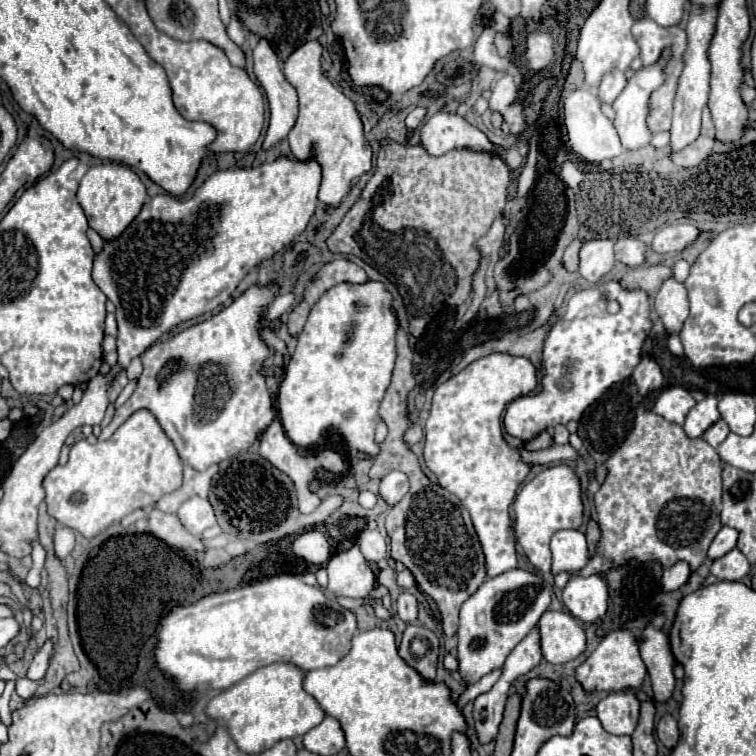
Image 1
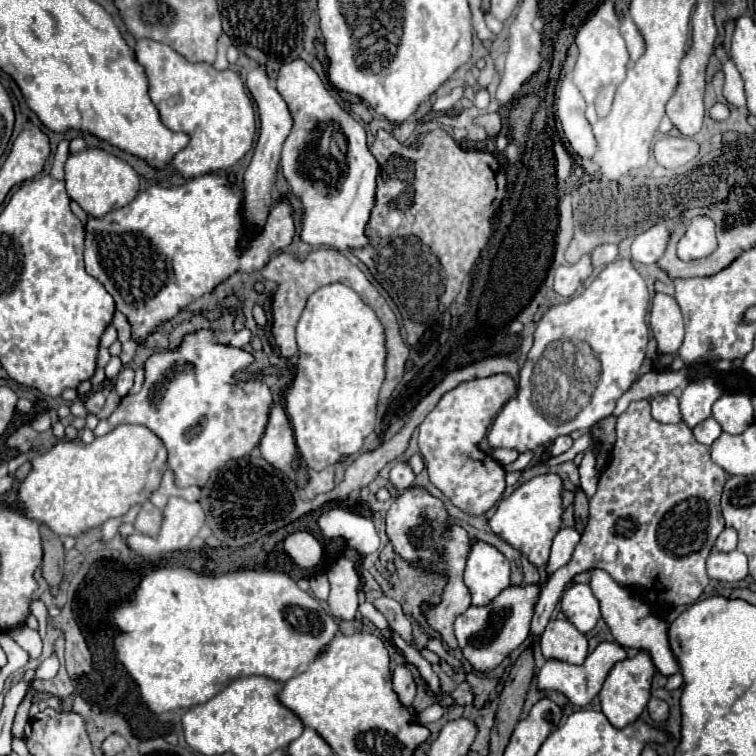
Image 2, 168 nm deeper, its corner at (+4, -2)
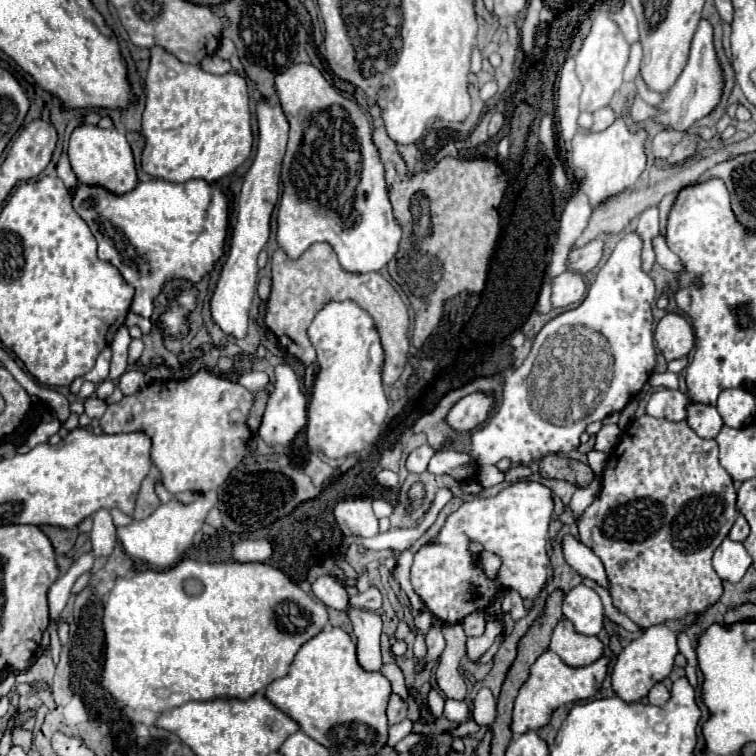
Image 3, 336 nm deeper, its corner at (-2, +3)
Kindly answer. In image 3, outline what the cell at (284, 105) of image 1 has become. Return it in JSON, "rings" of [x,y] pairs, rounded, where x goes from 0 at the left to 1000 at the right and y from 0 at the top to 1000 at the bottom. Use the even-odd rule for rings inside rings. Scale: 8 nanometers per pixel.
{"rings":[[[341,134],[341,168],[344,168],[344,184],[341,197],[333,221],[328,224],[317,263],[315,263],[315,287],[307,306],[307,319],[302,329],[299,348],[294,353],[291,369],[286,374],[286,382],[280,388],[278,411],[283,427],[296,438],[296,443],[320,448],[328,438],[328,419],[331,419],[331,403],[339,390],[341,377],[341,335],[349,329],[354,313],[357,313],[357,284],[370,258],[370,221],[373,208],[378,200],[378,184],[381,184],[381,160],[370,144],[370,139],[360,142],[354,134]]]}

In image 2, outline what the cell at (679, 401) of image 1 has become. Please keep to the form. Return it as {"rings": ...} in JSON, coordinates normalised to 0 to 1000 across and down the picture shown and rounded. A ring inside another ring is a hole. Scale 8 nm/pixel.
{"rings":[[[873,521],[873,524],[865,524],[862,526],[862,550],[870,556],[870,558],[902,558],[902,550],[899,550],[899,534],[897,534],[897,526],[892,521]]]}

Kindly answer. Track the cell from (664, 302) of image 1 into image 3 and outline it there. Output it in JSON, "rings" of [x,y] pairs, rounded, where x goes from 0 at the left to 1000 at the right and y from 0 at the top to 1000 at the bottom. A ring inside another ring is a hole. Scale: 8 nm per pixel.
{"rings":[[[884,414],[873,422],[865,438],[868,459],[876,464],[881,478],[910,472],[918,459],[918,440],[905,417]]]}

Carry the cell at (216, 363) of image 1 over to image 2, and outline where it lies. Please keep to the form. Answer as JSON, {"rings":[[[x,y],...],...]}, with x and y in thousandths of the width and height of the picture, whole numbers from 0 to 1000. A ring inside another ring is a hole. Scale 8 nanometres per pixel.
{"rings":[[[267,434],[246,442],[233,463],[201,468],[190,479],[188,516],[177,524],[161,526],[153,545],[132,558],[127,577],[132,577],[132,571],[140,569],[138,563],[143,563],[143,569],[159,561],[188,561],[198,566],[222,595],[222,616],[230,622],[235,643],[254,643],[254,640],[270,643],[275,630],[294,614],[299,614],[299,608],[328,603],[341,590],[347,571],[352,566],[360,537],[360,521],[354,511],[343,501],[312,504],[312,492],[331,484],[336,479],[336,471],[320,460],[286,452],[286,447],[288,447],[286,437]]]}

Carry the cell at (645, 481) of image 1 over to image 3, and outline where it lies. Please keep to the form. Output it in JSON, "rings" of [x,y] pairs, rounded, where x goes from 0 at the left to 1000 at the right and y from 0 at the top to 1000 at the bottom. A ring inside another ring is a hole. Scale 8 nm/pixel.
{"rings":[[[849,549],[844,554],[836,557],[836,562],[823,573],[823,581],[812,597],[812,615],[810,615],[810,604],[807,604],[807,615],[799,623],[796,631],[796,649],[794,657],[786,660],[786,665],[770,679],[767,689],[765,689],[765,702],[770,705],[770,718],[775,724],[780,724],[794,742],[799,745],[799,753],[804,758],[804,782],[810,787],[810,798],[817,808],[823,808],[825,813],[831,813],[847,832],[857,832],[878,819],[899,819],[910,811],[921,811],[921,808],[931,808],[937,800],[944,800],[952,790],[955,790],[955,766],[947,761],[944,750],[942,750],[942,731],[947,729],[947,724],[963,710],[963,702],[968,700],[976,673],[974,673],[974,647],[971,647],[971,636],[968,631],[960,626],[960,620],[950,612],[950,591],[944,581],[926,581],[907,557],[881,557],[881,554],[868,554],[860,549]]]}

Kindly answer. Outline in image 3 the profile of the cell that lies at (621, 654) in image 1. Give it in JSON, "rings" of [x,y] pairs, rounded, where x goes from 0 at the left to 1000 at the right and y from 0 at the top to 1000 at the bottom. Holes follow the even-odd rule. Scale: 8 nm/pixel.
{"rings":[[[720,861],[701,882],[701,896],[693,901],[693,906],[688,909],[683,927],[680,927],[680,940],[677,940],[677,956],[675,956],[675,967],[683,972],[698,970],[698,967],[712,967],[717,962],[722,962],[728,956],[730,943],[749,933],[749,930],[759,930],[759,927],[772,927],[772,925],[783,925],[802,893],[802,882],[804,882],[804,872],[796,869],[791,874],[786,874],[778,882],[751,882],[733,861]]]}

